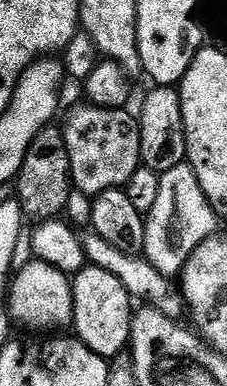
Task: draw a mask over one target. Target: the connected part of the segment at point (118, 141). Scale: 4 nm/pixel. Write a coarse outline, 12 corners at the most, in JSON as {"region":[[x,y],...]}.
{"region":[[83,103],[62,124],[77,194],[127,186],[140,122]]}

